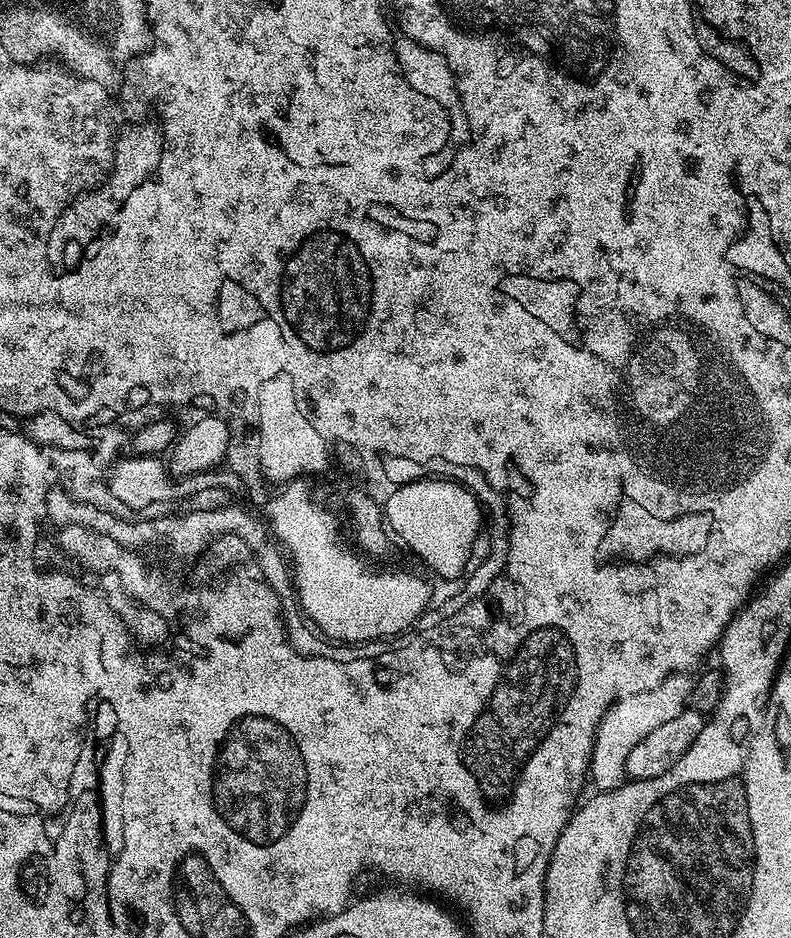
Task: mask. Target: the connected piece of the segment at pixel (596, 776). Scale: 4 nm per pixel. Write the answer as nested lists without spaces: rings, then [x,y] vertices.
[[[674,672],[650,690],[636,692],[632,696],[621,696],[609,708],[596,731],[589,764],[589,777],[597,791],[620,788],[627,781],[626,762],[634,746],[638,746],[638,742],[642,742],[646,734],[670,722],[670,718],[678,718],[678,714],[689,707],[693,683],[693,677],[688,672]]]

